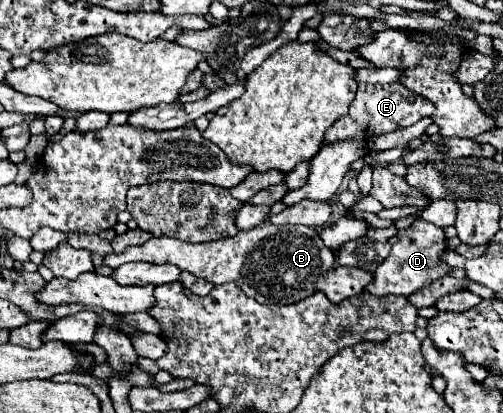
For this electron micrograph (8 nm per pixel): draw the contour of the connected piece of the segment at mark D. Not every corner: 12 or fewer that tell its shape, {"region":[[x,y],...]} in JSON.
{"region":[[417,219],[375,269],[371,295],[403,295],[451,273],[443,229]]}

